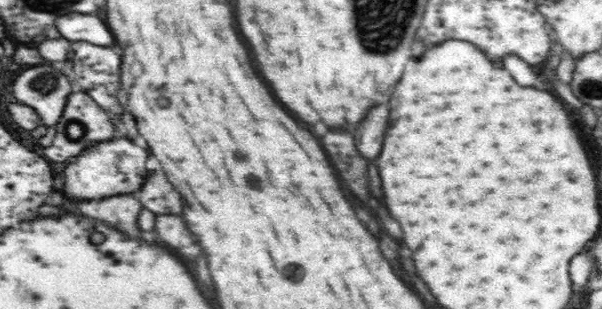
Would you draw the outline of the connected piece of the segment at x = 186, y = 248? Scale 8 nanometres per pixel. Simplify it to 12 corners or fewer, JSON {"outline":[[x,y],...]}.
{"outline":[[157,214],[155,232],[183,258],[201,254],[183,216]]}

